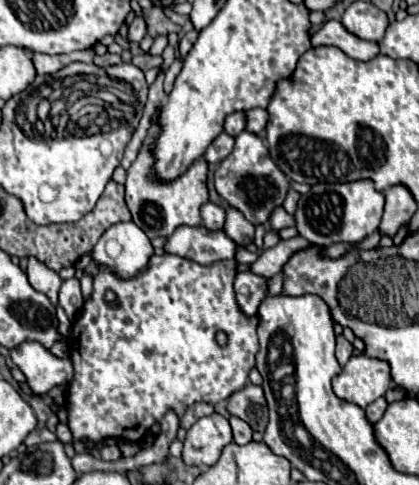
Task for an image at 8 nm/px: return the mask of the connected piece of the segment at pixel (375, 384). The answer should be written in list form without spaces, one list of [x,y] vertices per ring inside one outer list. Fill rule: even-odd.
[[[354,355],[342,369],[340,375],[334,377],[332,381],[332,387],[334,387],[334,393],[344,399],[344,401],[350,401],[350,403],[356,403],[360,407],[368,407],[374,399],[382,397],[388,387],[390,387],[390,365],[386,361],[380,361],[380,359],[372,359],[372,357],[366,357],[366,355]]]

